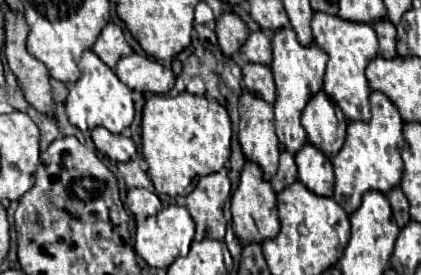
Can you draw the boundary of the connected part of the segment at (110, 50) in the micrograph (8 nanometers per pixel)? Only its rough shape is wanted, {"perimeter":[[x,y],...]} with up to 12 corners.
{"perimeter":[[109,22],[93,52],[109,66],[133,50],[123,30]]}

